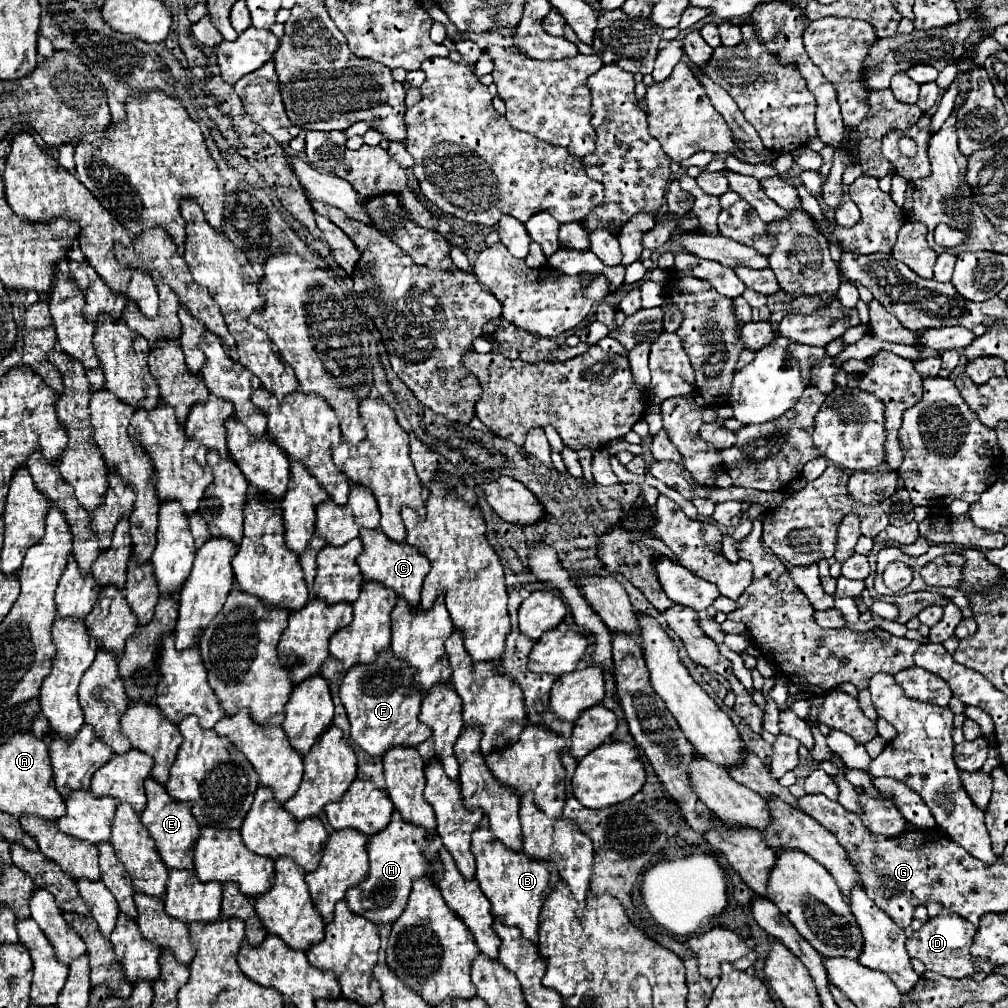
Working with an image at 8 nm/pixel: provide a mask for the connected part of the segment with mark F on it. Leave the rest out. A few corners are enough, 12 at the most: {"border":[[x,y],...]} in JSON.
{"border":[[390,647],[352,667],[340,699],[352,739],[382,757],[432,735]]}

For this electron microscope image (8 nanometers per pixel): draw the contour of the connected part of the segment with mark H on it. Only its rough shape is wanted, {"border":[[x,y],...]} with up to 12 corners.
{"border":[[394,811],[368,839],[356,915],[394,923],[428,873],[422,827]]}

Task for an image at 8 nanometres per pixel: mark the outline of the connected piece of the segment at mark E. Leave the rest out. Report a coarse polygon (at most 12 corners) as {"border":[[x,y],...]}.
{"border":[[146,779],[142,823],[170,869],[194,869],[200,827],[188,803]]}

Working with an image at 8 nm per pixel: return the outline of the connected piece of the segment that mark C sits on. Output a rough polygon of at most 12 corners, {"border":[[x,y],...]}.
{"border":[[360,531],[364,581],[420,603],[430,561],[384,531]]}

